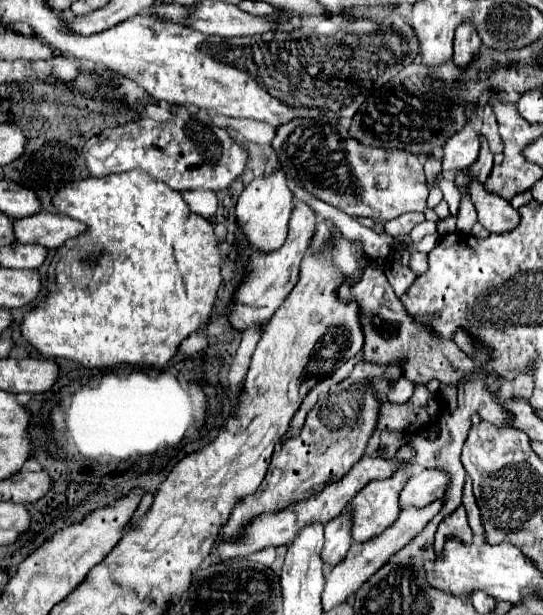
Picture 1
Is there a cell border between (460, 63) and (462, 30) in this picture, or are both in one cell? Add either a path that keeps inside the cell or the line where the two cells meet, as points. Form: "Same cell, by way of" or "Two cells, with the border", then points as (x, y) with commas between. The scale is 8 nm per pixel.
Same cell, by way of (463, 47)

